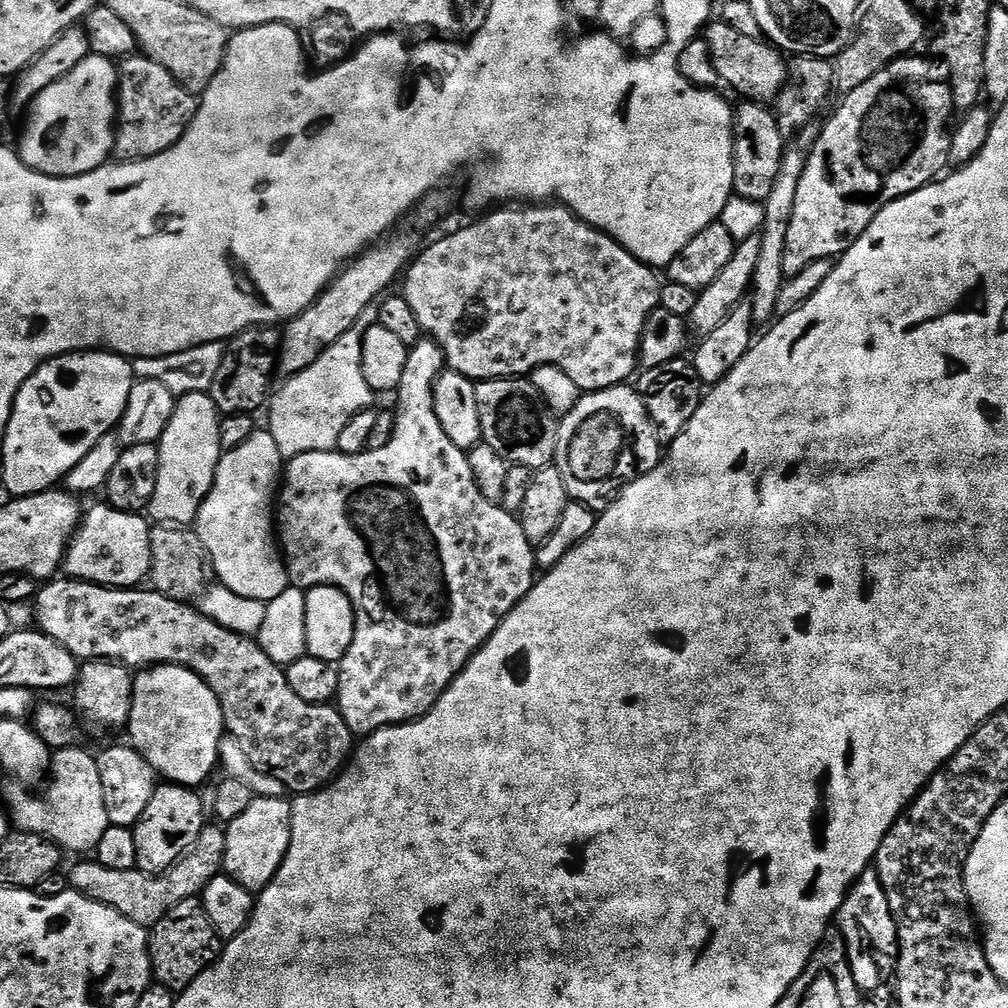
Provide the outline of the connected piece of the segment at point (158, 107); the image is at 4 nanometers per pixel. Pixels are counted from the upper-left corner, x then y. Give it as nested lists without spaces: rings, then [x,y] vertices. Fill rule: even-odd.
[[[143,54],[119,61],[116,90],[118,119],[114,152],[121,161],[154,158],[154,154],[170,150],[186,134],[196,113],[198,100],[194,93],[182,86],[166,66],[158,66],[158,62]]]

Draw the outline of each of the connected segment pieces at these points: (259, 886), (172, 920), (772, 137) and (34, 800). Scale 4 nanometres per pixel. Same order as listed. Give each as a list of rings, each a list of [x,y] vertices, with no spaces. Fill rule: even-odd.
[[[257,795],[243,814],[238,814],[238,818],[227,821],[224,833],[226,834],[226,854],[224,855],[223,875],[238,882],[246,890],[259,894],[272,881],[274,874],[278,874],[290,850],[291,803],[287,799],[279,800],[276,796]]]
[[[199,899],[174,906],[174,910],[170,910],[170,914],[166,914],[166,918],[157,922],[148,933],[148,953],[155,983],[177,994],[185,992],[190,982],[194,982],[198,974],[205,972],[219,958],[221,951],[221,938]]]
[[[740,102],[732,114],[732,145],[734,146],[734,186],[735,195],[750,198],[750,202],[763,204],[774,190],[774,178],[782,170],[782,158],[786,138],[780,129],[779,119],[771,107],[755,102]]]
[[[80,747],[53,751],[52,770],[44,796],[31,796],[28,793],[31,791],[21,781],[12,778],[4,788],[4,804],[8,807],[6,812],[11,823],[19,831],[45,836],[65,853],[92,854],[110,825],[106,814],[106,798],[102,798],[102,774],[98,774],[96,756]]]

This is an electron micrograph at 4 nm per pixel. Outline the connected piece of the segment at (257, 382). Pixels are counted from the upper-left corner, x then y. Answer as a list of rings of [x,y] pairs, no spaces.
[[[257,326],[239,332],[227,341],[224,357],[220,365],[215,365],[210,376],[210,395],[216,403],[216,411],[224,416],[233,416],[239,412],[256,414],[269,403],[273,391],[272,372],[278,368],[280,351],[280,332],[272,326]]]

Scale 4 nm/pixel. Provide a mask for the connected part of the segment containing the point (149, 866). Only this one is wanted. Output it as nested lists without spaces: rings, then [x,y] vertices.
[[[161,783],[156,789],[154,798],[150,798],[150,806],[142,814],[142,818],[132,828],[134,846],[138,849],[136,867],[142,872],[158,875],[170,866],[174,866],[196,844],[202,834],[206,817],[206,804],[200,801],[199,791],[184,788],[180,784]]]

